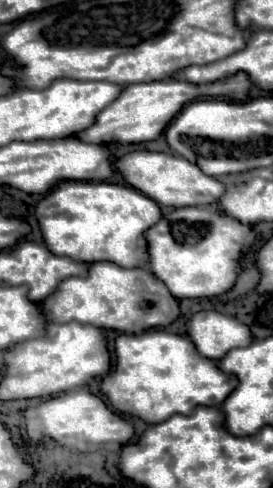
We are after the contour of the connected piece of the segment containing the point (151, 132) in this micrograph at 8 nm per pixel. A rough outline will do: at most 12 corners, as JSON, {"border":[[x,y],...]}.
{"border":[[246,72],[210,84],[128,84],[96,122],[90,144],[156,140],[198,96],[244,100]]}

